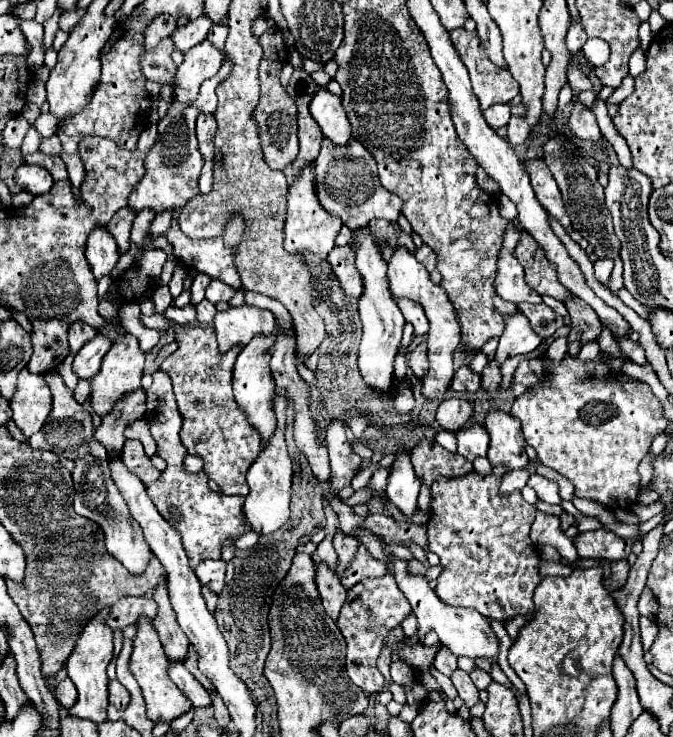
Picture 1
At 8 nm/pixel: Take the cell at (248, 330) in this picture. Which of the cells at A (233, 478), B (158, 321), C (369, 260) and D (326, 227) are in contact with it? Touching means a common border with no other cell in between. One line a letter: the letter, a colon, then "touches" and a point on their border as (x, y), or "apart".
A: touches (217, 344)
B: apart
C: apart
D: apart

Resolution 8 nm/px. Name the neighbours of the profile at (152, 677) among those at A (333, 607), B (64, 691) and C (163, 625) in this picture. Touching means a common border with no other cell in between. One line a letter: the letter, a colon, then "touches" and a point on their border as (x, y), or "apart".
A: apart
B: apart
C: touches (159, 640)

